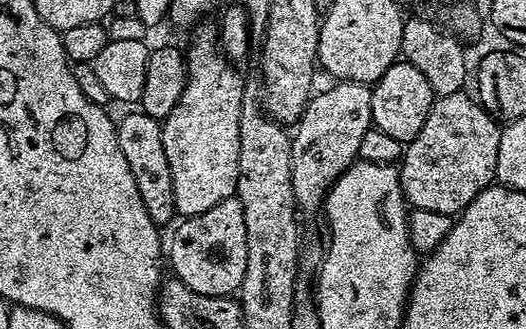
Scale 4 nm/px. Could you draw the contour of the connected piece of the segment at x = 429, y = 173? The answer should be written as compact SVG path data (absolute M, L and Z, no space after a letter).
M469 91L435 99L420 134L405 145L398 177L410 208L436 210L436 214L457 217L485 188L495 183L496 158L502 128Z

